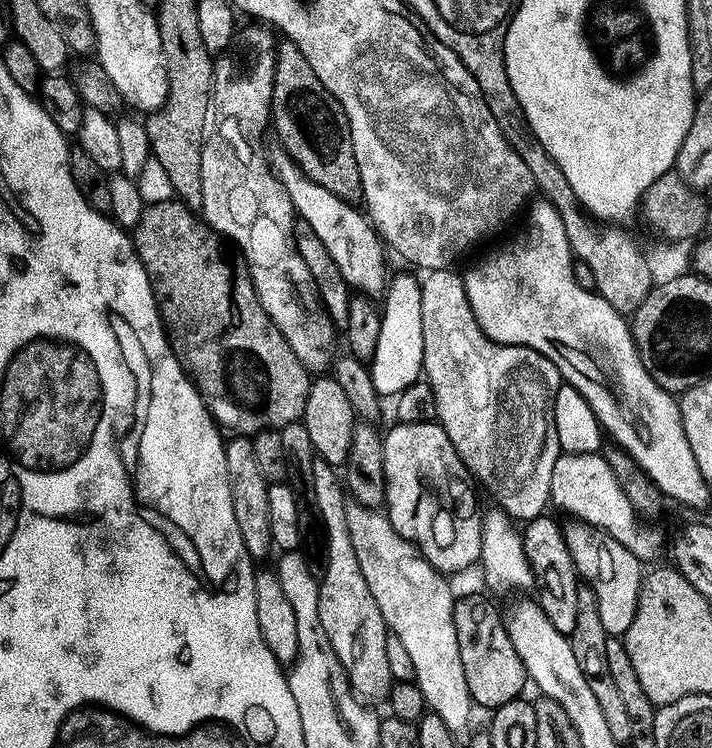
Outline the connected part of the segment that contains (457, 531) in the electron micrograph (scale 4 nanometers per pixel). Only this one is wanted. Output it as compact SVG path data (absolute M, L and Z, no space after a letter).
M393 423L393 428L383 433L385 462L385 498L388 521L430 562L439 572L451 574L475 565L482 550L481 509L476 509L476 492L470 473L460 461L446 430L438 423Z

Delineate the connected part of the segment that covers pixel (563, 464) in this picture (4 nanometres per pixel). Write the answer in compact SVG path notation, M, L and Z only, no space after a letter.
M561 453L551 474L551 503L570 514L569 517L610 534L643 563L648 564L662 552L663 536L654 528L639 526L638 514L601 453Z

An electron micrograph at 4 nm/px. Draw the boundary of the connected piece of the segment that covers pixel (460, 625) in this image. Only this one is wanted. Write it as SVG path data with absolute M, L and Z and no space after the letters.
M464 596L452 605L454 614L454 630L458 634L458 654L462 654L462 670L466 670L466 686L472 695L473 705L480 704L487 710L495 710L506 702L517 699L526 685L526 673L522 658L518 658L518 650L514 650L514 642L510 642L505 617L484 596Z

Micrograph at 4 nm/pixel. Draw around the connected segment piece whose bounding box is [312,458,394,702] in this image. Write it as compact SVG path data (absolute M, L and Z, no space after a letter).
M324 460L312 462L312 489L316 499L316 511L326 537L328 560L324 564L324 575L319 581L318 618L322 618L322 630L330 638L330 646L344 667L344 674L353 693L361 701L387 701L388 691L394 683L390 674L390 662L386 662L386 638L390 635L384 625L382 610L366 586L366 578L358 567L358 557L350 542L350 529L346 526L346 489L337 469Z

